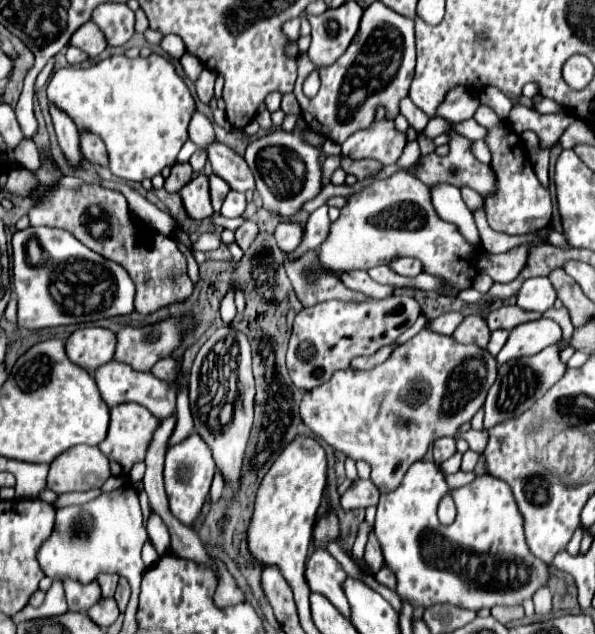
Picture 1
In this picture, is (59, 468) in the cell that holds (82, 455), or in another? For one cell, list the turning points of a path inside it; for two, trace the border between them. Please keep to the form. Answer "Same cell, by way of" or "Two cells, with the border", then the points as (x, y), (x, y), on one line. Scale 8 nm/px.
Same cell, by way of (71, 462)

